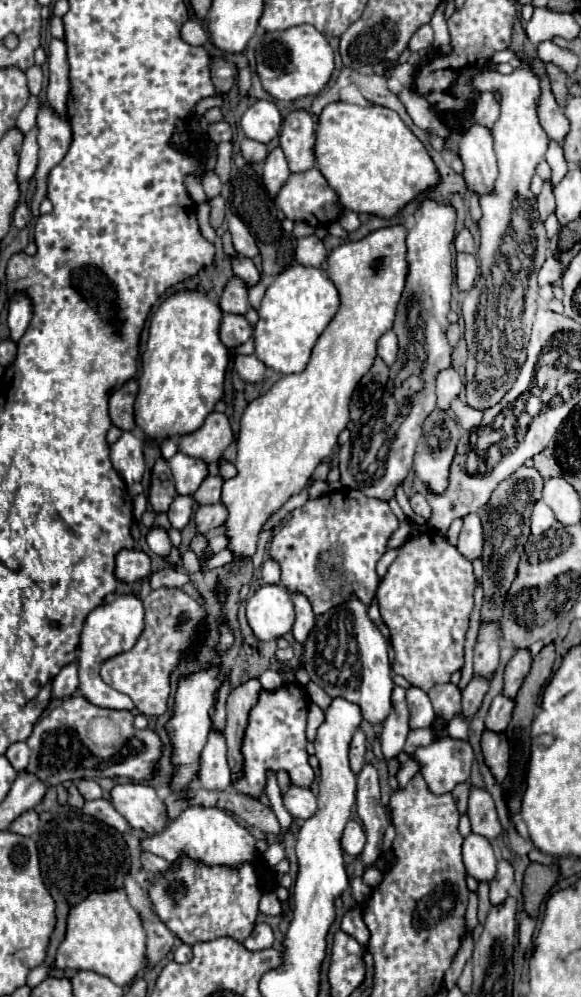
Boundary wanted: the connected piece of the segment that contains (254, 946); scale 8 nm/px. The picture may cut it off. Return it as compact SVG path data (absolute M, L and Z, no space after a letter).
M255 924L249 938L243 942L247 950L265 950L273 944L273 932L267 924Z

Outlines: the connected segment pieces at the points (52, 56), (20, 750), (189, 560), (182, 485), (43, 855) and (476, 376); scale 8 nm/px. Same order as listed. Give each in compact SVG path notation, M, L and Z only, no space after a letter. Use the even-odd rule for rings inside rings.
M53 40L49 46L49 88L47 102L51 110L67 120L67 96L69 96L69 64L63 40Z
M15 742L7 748L5 756L9 758L11 766L17 771L23 771L27 768L31 756L31 750L25 742Z
M187 550L185 554L183 554L183 568L191 574L191 572L199 572L201 570L201 564L199 564L199 560L197 560L197 556L191 552L191 550Z
M177 452L173 458L169 458L169 466L175 478L177 494L193 496L207 476L207 464L201 460L189 458L183 452Z
M67 810L67 812L55 814L55 818L41 828L41 832L37 834L37 846L39 846L43 882L57 904L57 910L55 910L57 926L55 926L55 932L51 934L51 944L47 950L45 964L51 968L49 976L63 978L65 972L61 968L55 968L55 954L59 944L65 938L69 906L75 906L77 902L81 902L81 898L87 898L93 890L123 888L123 880L129 872L125 840L115 828L79 810Z
M523 62L515 64L509 76L481 70L473 76L473 88L501 94L501 116L495 124L493 146L497 154L499 176L495 190L479 196L481 204L481 278L467 292L461 312L465 320L467 342L467 404L475 410L487 410L501 402L511 390L519 368L525 364L525 350L533 328L539 286L537 272L547 258L547 234L537 214L537 196L529 190L537 164L545 158L549 138L537 120L539 80Z

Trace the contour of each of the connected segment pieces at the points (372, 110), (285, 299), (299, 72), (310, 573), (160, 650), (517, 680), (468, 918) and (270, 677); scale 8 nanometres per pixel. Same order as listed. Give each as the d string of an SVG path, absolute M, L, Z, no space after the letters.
M333 102L325 106L317 120L313 154L315 154L315 164L319 172L325 176L327 184L335 190L341 206L357 214L365 212L365 214L375 214L381 218L393 218L417 194L425 192L427 188L439 182L437 168L431 156L427 154L425 146L405 126L399 114L385 106L375 106L375 104L357 106L357 104L347 104L347 102Z
M291 266L275 278L267 288L265 298L259 308L259 322L253 330L255 334L255 354L267 368L281 374L297 374L305 370L311 350L331 322L339 308L337 288L329 278L321 274L319 268Z
M311 24L293 26L287 30L267 32L255 50L257 76L263 90L275 100L297 100L319 94L333 74L333 48L327 38Z
M343 490L321 496L317 500L307 500L301 508L291 512L291 518L281 526L271 542L271 558L281 564L281 586L291 592L301 592L309 598L313 612L323 614L333 606L349 600L351 596L359 598L363 604L371 604L377 590L377 572L375 564L387 550L387 538L397 530L399 522L391 512L389 504L383 500L367 498L359 490Z
M157 588L145 600L145 628L137 644L119 656L109 658L101 666L101 678L105 684L133 698L135 708L145 716L161 716L167 712L167 700L171 694L169 676L185 658L195 658L193 646L205 634L201 620L207 616L203 606L187 596L181 588Z
M525 648L525 650L517 650L517 654L509 660L507 668L505 668L505 688L503 688L503 694L509 696L509 698L515 698L525 676L529 674L529 666L531 666L533 658L531 658L531 652Z
M471 894L465 914L466 928L471 932L477 926L477 896Z
M265 670L263 676L261 676L261 686L265 690L277 690L277 686L283 686L283 680L281 680L281 676L277 672Z

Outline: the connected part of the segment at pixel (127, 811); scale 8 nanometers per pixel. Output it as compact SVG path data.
M119 784L111 792L115 810L137 830L149 836L161 834L167 826L167 806L149 784Z

